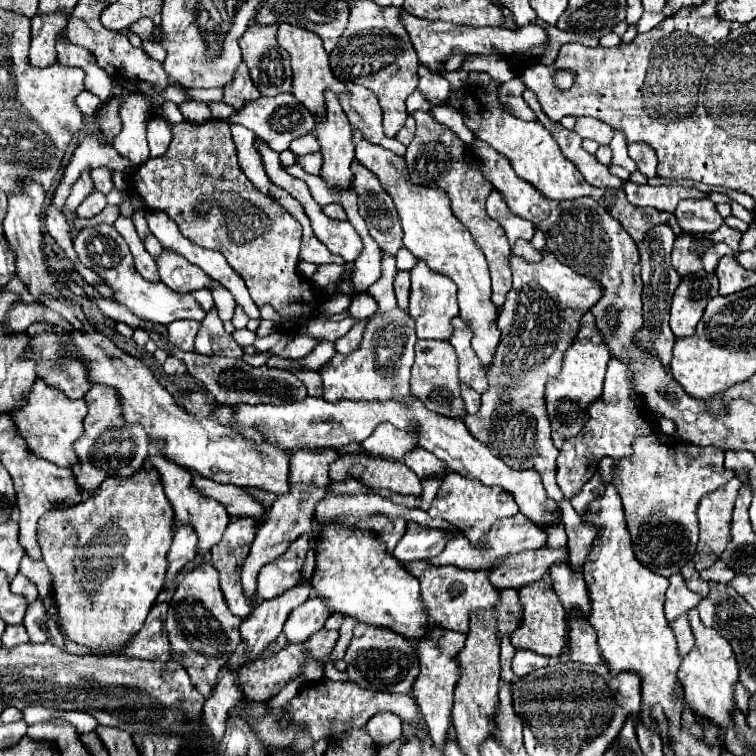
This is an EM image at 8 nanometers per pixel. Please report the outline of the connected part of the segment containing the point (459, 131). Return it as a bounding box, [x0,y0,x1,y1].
[433,106,473,146]

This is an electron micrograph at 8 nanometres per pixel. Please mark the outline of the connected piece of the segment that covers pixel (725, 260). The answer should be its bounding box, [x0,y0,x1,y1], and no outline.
[715,256,753,296]

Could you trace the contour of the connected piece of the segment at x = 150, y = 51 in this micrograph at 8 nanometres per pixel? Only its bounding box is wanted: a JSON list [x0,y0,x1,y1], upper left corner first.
[142,40,166,62]

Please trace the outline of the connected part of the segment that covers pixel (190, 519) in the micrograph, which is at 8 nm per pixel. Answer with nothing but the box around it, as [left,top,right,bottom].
[149,446,229,550]

